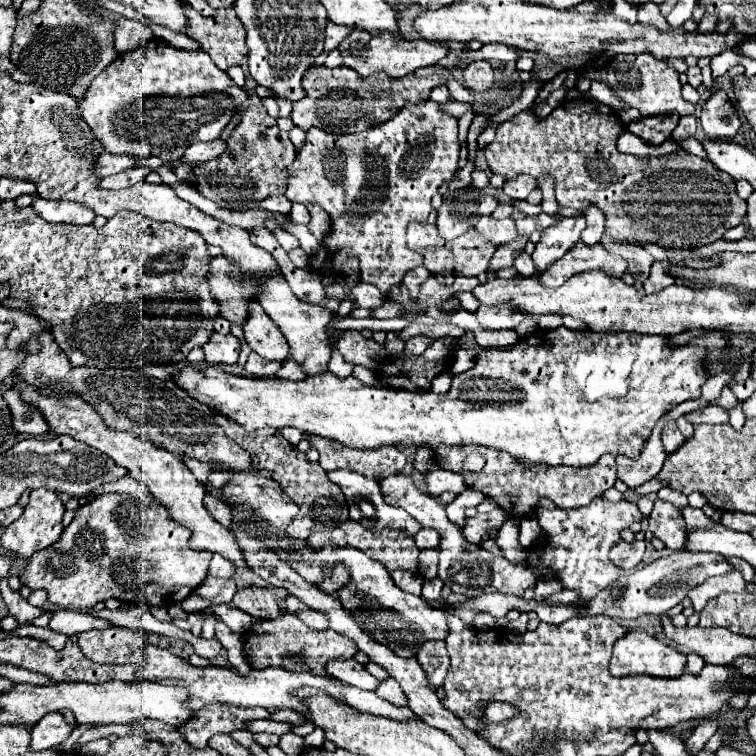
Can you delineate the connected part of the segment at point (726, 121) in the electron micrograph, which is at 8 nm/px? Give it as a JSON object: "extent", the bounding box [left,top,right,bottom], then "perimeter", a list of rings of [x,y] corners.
{"extent":[699,89,741,139],"perimeter":[[[713,89],[709,99],[705,99],[699,123],[709,139],[731,139],[741,127],[733,103],[721,89]]]}

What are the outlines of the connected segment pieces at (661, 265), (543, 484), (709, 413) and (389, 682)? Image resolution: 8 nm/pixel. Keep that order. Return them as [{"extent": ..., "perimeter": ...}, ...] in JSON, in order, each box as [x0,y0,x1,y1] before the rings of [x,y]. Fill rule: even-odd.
[{"extent":[643,261,675,293],"perimeter":[[[655,261],[653,267],[651,267],[651,275],[643,283],[643,289],[647,293],[655,293],[655,291],[661,291],[661,289],[665,289],[665,287],[669,287],[673,283],[675,283],[675,279],[669,273],[669,263]]]},{"extent":[435,445,617,519],"perimeter":[[[439,445],[439,447],[435,447],[435,461],[439,463],[439,467],[463,475],[467,487],[473,487],[473,489],[481,491],[485,497],[491,497],[511,519],[535,517],[535,509],[537,509],[537,503],[541,497],[551,499],[561,509],[583,507],[587,503],[591,503],[595,497],[601,497],[617,481],[615,457],[613,455],[603,455],[595,465],[583,467],[583,469],[551,467],[545,463],[539,463],[535,467],[523,467],[523,463],[517,461],[513,455],[507,455],[507,453],[497,451],[497,449],[489,449],[489,447],[481,447],[481,445],[459,445],[459,447]],[[471,451],[479,451],[487,457],[487,465],[479,473],[463,471],[463,459]]]},{"extent":[685,407,729,425],"perimeter":[[[705,407],[705,409],[699,409],[699,411],[691,411],[685,417],[691,421],[691,425],[699,425],[699,423],[727,423],[729,421],[727,409],[723,409],[723,407]]]},{"extent":[377,679,407,707],"perimeter":[[[385,679],[379,683],[377,691],[379,697],[383,697],[385,701],[397,705],[397,707],[407,707],[407,697],[403,695],[403,689],[399,687],[399,683],[395,679]]]}]

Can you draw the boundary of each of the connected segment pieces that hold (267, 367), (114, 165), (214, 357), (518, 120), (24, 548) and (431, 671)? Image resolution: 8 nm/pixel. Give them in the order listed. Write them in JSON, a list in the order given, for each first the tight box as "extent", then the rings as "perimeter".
[{"extent":[245,351,281,377],"perimeter":[[[251,351],[249,359],[245,363],[245,371],[247,371],[249,377],[275,377],[279,367],[281,367],[281,363],[267,361],[267,359],[263,359],[261,355],[257,355],[253,351]]]},{"extent":[95,151,137,177],"perimeter":[[[103,151],[95,165],[95,173],[99,177],[109,177],[109,175],[121,173],[133,165],[137,165],[137,159],[133,155],[111,155],[111,153]]]},{"extent":[203,331,241,365],"perimeter":[[[213,331],[213,335],[209,337],[209,343],[203,345],[205,351],[205,361],[207,363],[223,363],[223,365],[235,365],[239,351],[241,351],[241,343],[235,335],[221,335],[217,331]]]},{"extent":[485,97,747,249],"perimeter":[[[591,97],[565,99],[543,119],[533,111],[521,111],[501,123],[497,127],[495,141],[485,149],[485,157],[491,171],[503,175],[505,179],[517,175],[531,175],[535,179],[545,173],[553,175],[557,203],[571,209],[587,209],[589,205],[599,207],[607,217],[607,233],[613,239],[641,239],[671,249],[701,247],[719,241],[727,229],[733,229],[743,221],[747,205],[739,199],[735,181],[727,173],[719,171],[711,161],[695,157],[687,151],[675,151],[663,157],[623,155],[617,151],[617,139],[623,131],[625,125],[619,123],[615,109]]]},{"extent":[1,489,65,561],"perimeter":[[[33,489],[31,495],[29,495],[29,503],[25,507],[25,513],[15,523],[11,523],[9,527],[3,529],[1,547],[5,551],[11,551],[11,555],[15,555],[15,557],[19,557],[23,561],[29,561],[35,551],[47,549],[49,545],[59,541],[59,537],[61,537],[61,533],[65,529],[63,527],[63,513],[65,513],[65,505],[63,505],[61,497],[55,491]]]},{"extent":[417,641,449,689],"perimeter":[[[445,641],[425,643],[417,653],[417,661],[423,667],[423,671],[427,673],[429,687],[433,689],[443,687],[443,679],[449,669],[449,655],[445,649]]]}]

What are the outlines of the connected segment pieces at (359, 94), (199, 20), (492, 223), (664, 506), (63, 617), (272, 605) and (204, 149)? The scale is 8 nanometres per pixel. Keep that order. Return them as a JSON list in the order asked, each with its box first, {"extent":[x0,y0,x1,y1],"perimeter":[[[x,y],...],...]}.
[{"extent":[291,65,447,135],"perimeter":[[[325,65],[311,67],[311,71],[303,75],[303,87],[307,95],[299,103],[293,103],[291,119],[295,127],[303,131],[319,127],[327,133],[337,135],[359,133],[389,121],[389,117],[393,117],[407,103],[427,101],[429,93],[445,83],[447,83],[445,75],[429,75],[429,77],[405,75],[403,79],[389,79],[389,75],[385,73],[361,77],[357,75],[357,71],[351,71],[349,67],[335,67],[335,69],[329,69]]]},{"extent":[183,5,249,69],"perimeter":[[[189,5],[185,7],[185,15],[187,15],[187,29],[183,31],[187,37],[195,39],[199,43],[199,49],[209,53],[211,59],[215,61],[215,65],[219,69],[227,69],[231,65],[243,65],[243,59],[247,57],[249,49],[245,45],[245,39],[247,39],[247,31],[243,27],[243,23],[237,19],[235,11],[233,9],[221,9],[221,11],[215,11],[215,15],[211,17],[203,17],[201,13],[197,13],[195,9],[191,9]]]},{"extent":[475,217,517,245],"perimeter":[[[483,217],[479,219],[479,223],[475,225],[475,229],[485,235],[487,239],[491,239],[493,243],[501,245],[501,243],[507,243],[511,239],[515,239],[517,235],[517,229],[515,229],[515,221],[513,219],[493,219],[493,217]]]},{"extent":[649,499,687,549],"perimeter":[[[657,499],[649,515],[649,531],[659,537],[669,549],[681,549],[687,537],[687,525],[681,511],[667,501]]]},{"extent":[51,609,113,635],"perimeter":[[[57,609],[51,615],[51,629],[65,635],[75,635],[87,629],[109,629],[109,627],[113,627],[111,621],[97,619],[89,613],[79,613],[71,609]]]},{"extent":[228,587,283,619],"perimeter":[[[269,587],[239,589],[233,597],[233,601],[228,605],[232,608],[238,608],[239,611],[245,611],[257,619],[273,619],[283,611],[275,593]]]},{"extent":[181,139,225,163],"perimeter":[[[215,139],[211,143],[193,143],[191,147],[187,147],[187,151],[183,153],[181,161],[183,163],[203,163],[203,161],[209,161],[209,159],[215,159],[225,147],[225,141],[221,139]]]}]

